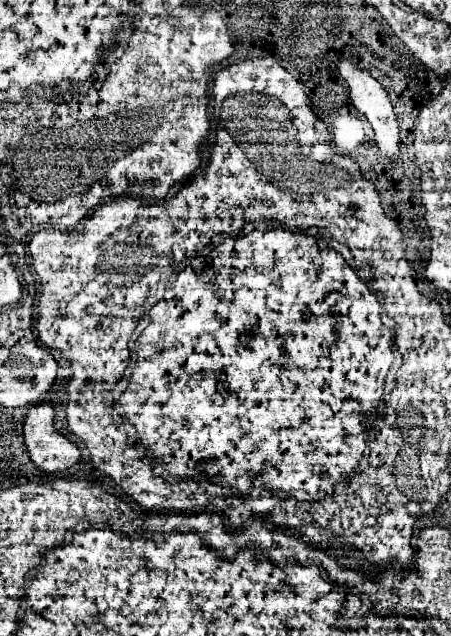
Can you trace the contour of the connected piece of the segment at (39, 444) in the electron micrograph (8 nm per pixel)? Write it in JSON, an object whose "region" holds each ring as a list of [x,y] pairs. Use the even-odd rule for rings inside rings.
{"region":[[[50,401],[30,409],[24,421],[24,443],[34,465],[44,473],[66,471],[80,459],[80,449],[54,429],[54,409]]]}

